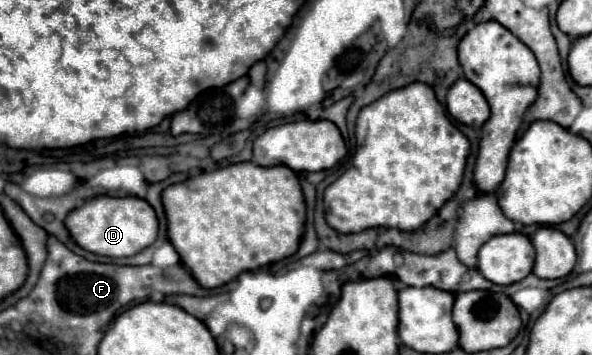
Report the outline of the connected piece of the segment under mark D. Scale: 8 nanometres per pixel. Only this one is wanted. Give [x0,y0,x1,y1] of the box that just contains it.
[65,196,159,256]

